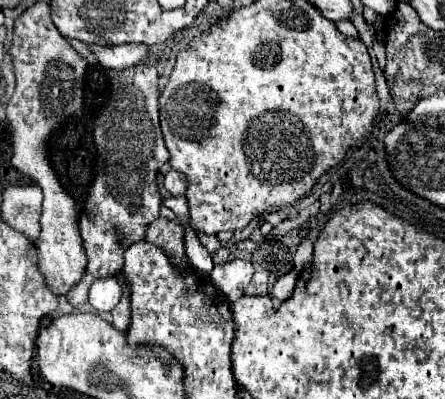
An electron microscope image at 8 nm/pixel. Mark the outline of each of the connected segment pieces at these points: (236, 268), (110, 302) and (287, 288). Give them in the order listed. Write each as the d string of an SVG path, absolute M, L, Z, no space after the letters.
M232 260L226 264L216 264L210 278L214 286L230 300L238 300L244 296L244 288L252 280L252 262L248 260Z
M100 278L90 286L88 302L98 310L98 312L110 312L116 308L116 304L122 298L122 288L116 282L116 278Z
M292 270L292 272L288 272L284 276L278 278L276 284L274 284L274 296L276 296L278 300L284 302L284 300L292 294L297 280L298 274L296 270Z

